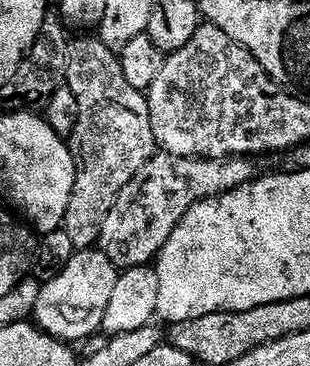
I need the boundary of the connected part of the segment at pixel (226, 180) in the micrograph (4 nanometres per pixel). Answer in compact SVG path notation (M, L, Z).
M157 152L116 197L114 207L102 223L98 242L100 252L105 253L120 271L148 265L158 257L161 247L190 207L207 197L228 193L256 180L258 170L254 162L246 157L210 161L206 157L179 157L173 153Z

